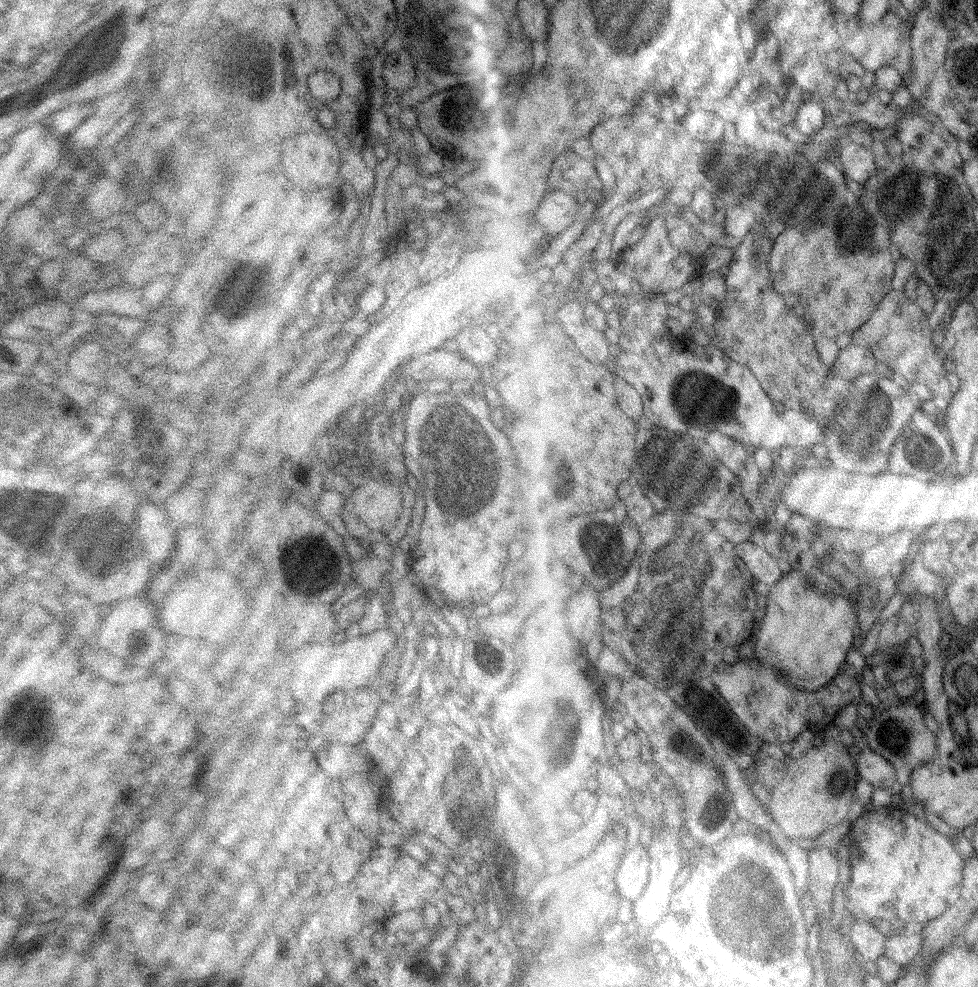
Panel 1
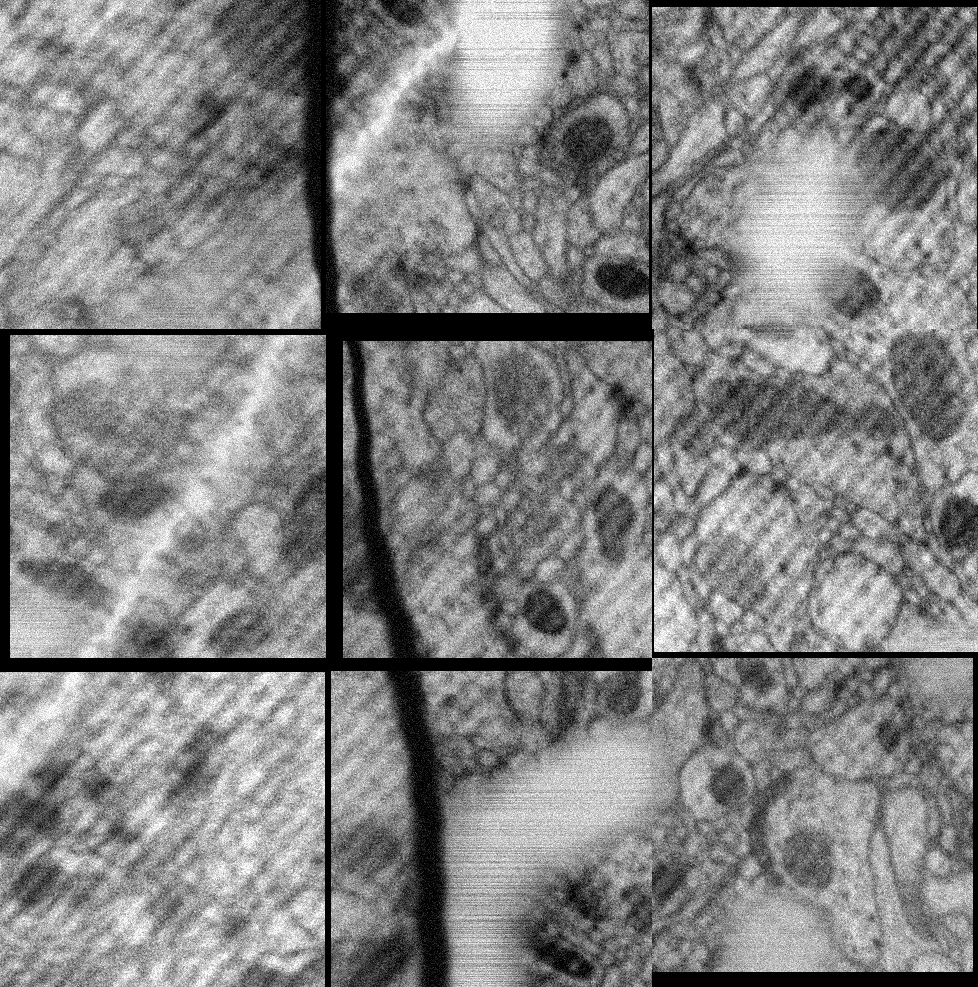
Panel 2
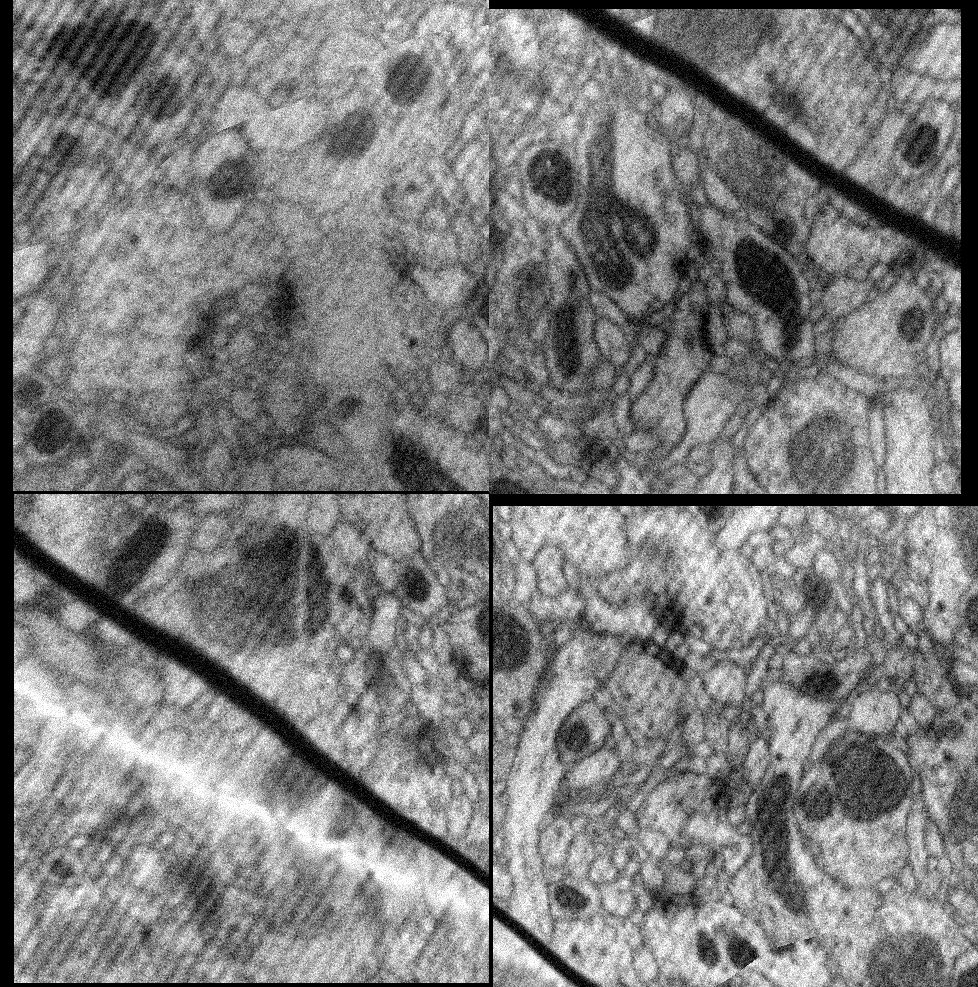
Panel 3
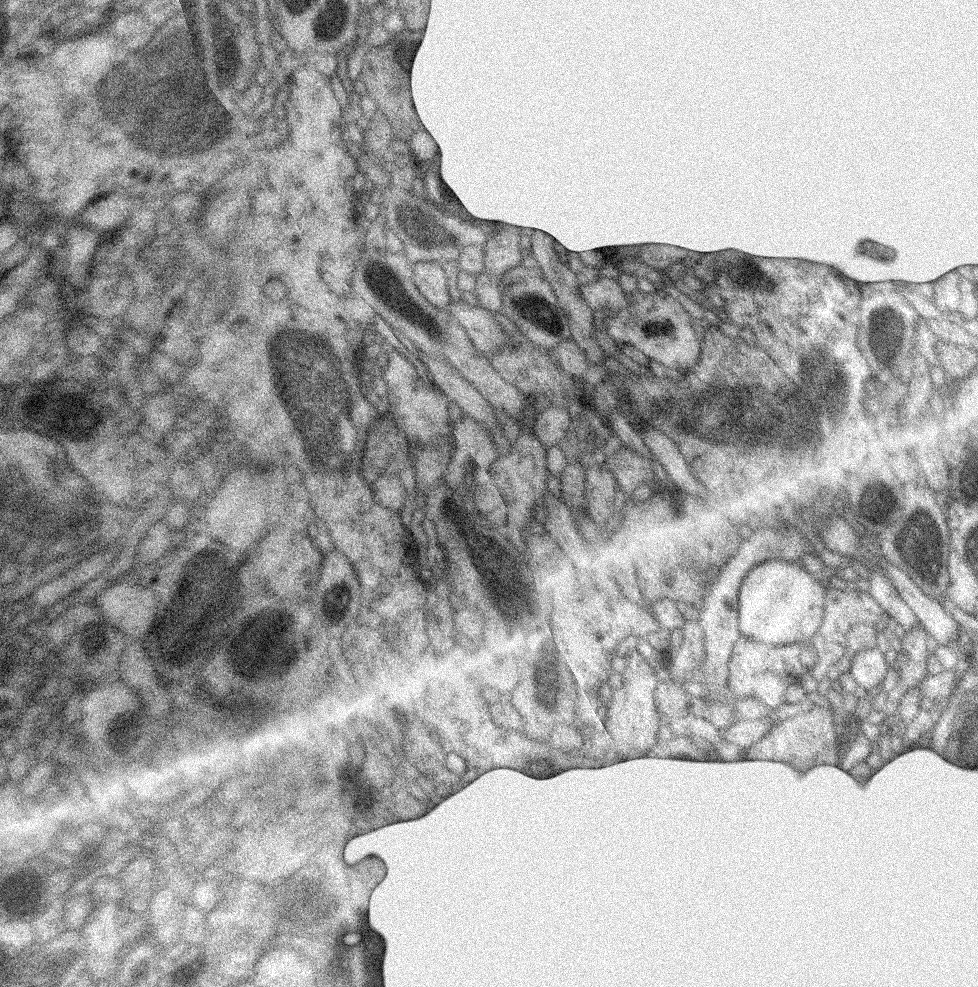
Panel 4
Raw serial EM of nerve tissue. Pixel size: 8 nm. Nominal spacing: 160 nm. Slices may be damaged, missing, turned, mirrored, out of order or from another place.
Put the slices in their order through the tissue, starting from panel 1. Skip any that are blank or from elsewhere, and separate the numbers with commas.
1, 3, 2, 4

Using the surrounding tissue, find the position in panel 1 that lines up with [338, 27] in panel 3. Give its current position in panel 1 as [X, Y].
[266, 498]

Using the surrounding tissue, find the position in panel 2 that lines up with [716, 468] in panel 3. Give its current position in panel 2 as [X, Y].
[723, 858]

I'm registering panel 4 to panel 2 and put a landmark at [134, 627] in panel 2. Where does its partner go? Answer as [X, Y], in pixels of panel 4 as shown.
[56, 718]

